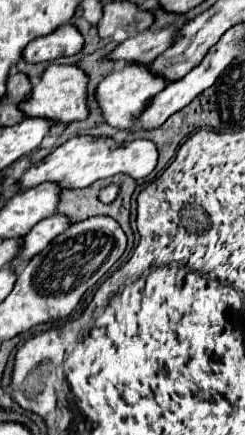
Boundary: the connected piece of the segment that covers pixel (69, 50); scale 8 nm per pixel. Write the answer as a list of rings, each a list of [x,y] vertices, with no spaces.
[[[73,23],[59,25],[53,33],[39,37],[31,41],[23,49],[23,59],[27,63],[43,63],[43,61],[53,61],[59,57],[69,57],[75,55],[83,49],[83,37],[77,31]]]

